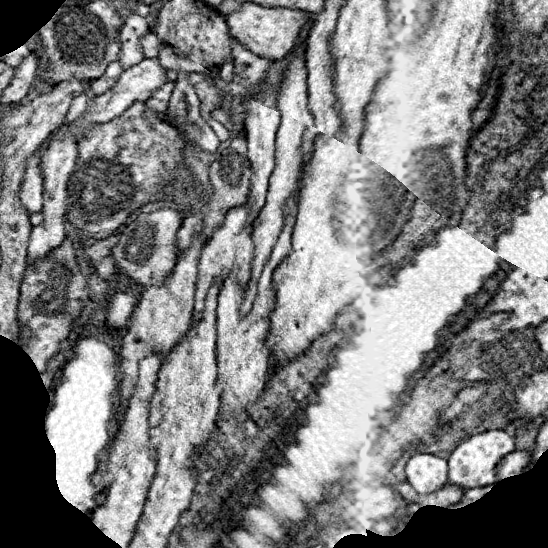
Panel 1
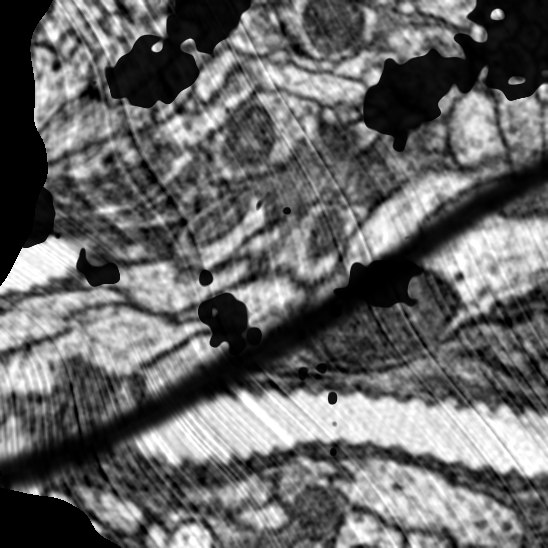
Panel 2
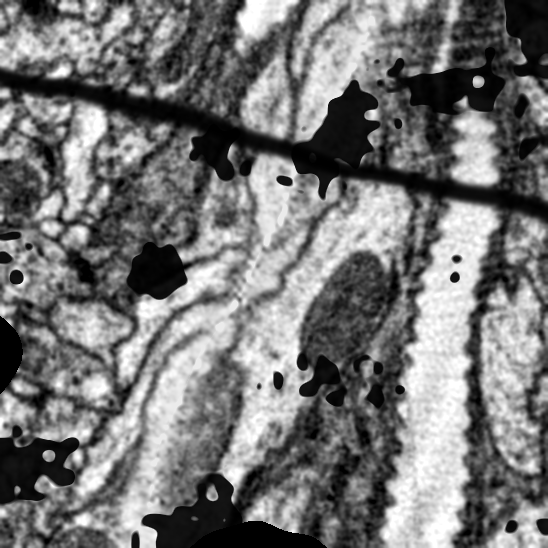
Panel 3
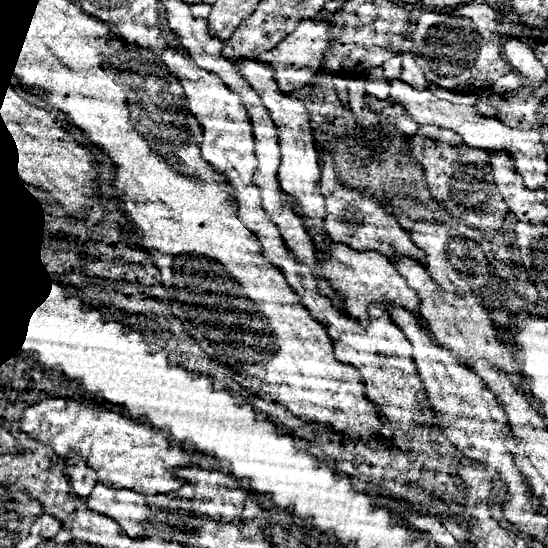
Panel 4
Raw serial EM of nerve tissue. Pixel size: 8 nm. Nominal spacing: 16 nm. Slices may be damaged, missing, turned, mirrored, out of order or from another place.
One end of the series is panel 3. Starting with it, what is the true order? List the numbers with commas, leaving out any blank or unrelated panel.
3, 4, 2, 1

